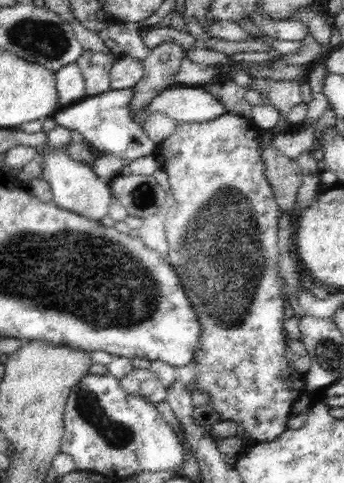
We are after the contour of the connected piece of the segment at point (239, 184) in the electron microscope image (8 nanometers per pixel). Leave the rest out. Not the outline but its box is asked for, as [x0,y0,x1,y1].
[153,113,306,445]

